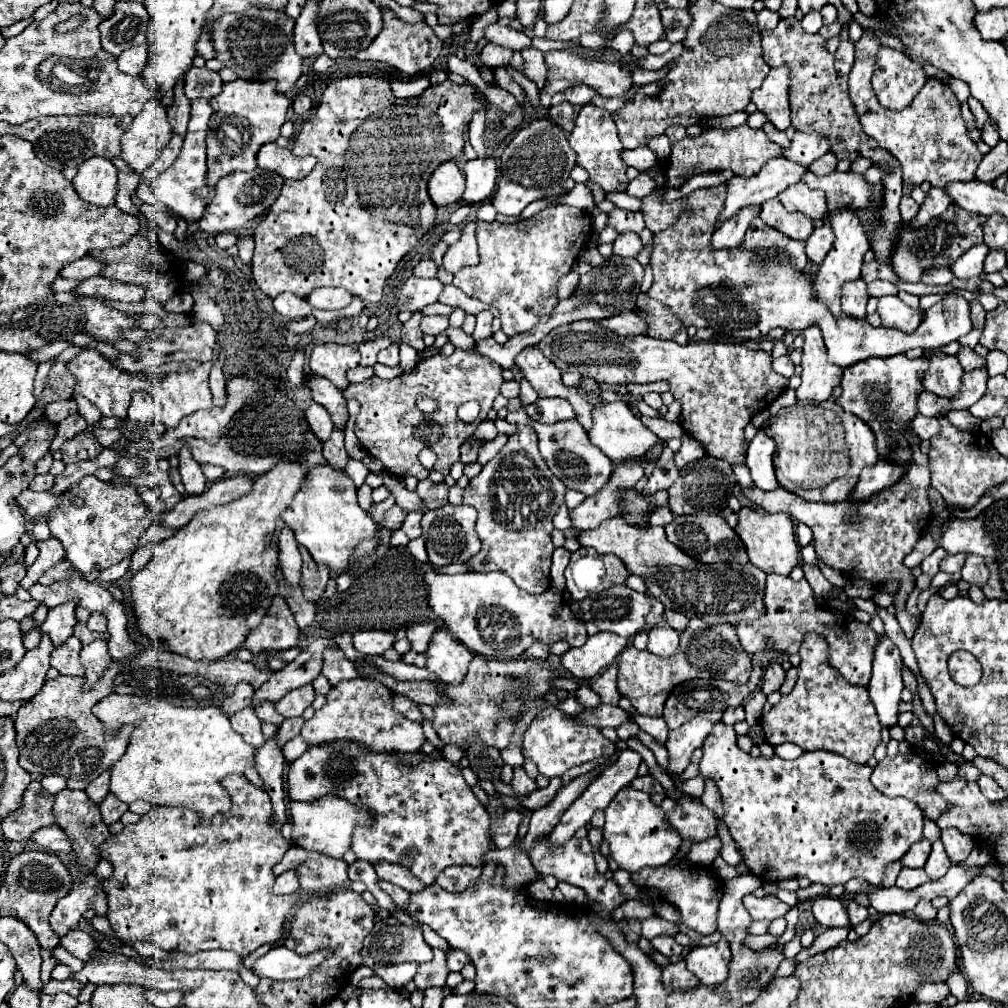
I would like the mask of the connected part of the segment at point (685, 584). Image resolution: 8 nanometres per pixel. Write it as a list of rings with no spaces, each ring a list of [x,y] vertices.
[[[609,520],[595,530],[583,530],[577,536],[581,546],[591,546],[599,554],[615,554],[623,560],[627,570],[641,576],[647,590],[663,602],[667,610],[679,610],[687,618],[705,618],[707,622],[755,620],[763,612],[765,572],[751,562],[747,564],[703,564],[683,554],[671,544],[661,526],[637,528],[625,520]]]

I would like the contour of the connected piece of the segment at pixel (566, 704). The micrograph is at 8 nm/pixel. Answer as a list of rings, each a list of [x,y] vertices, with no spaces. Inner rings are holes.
[[[570,694],[566,700],[559,703],[559,708],[569,715],[578,715],[583,712],[585,707],[576,700],[573,694]]]

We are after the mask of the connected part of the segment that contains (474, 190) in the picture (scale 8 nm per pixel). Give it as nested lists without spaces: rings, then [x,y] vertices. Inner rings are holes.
[[[491,156],[469,160],[465,164],[465,178],[467,178],[467,188],[465,194],[461,196],[461,202],[477,204],[487,200],[495,190],[495,180],[497,180],[495,160]]]

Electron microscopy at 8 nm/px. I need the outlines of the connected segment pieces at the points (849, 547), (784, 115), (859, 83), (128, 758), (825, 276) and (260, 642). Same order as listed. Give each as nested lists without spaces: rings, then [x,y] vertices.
[[[912,463],[895,486],[875,494],[865,504],[859,506],[861,516],[857,524],[843,522],[847,512],[845,502],[835,504],[807,502],[787,492],[781,486],[775,488],[773,492],[765,492],[759,488],[743,488],[743,492],[753,506],[759,506],[767,512],[785,512],[791,514],[797,522],[807,524],[813,530],[815,546],[821,546],[821,552],[817,552],[817,556],[825,566],[841,570],[849,578],[869,580],[875,586],[887,580],[899,580],[901,588],[897,590],[895,606],[903,608],[907,596],[915,588],[915,580],[911,576],[911,570],[903,566],[903,558],[913,552],[921,532],[929,524],[931,516],[931,506],[927,500],[929,484],[931,484],[929,469]]]
[[[771,68],[763,86],[753,92],[753,104],[759,112],[765,112],[769,122],[779,130],[787,130],[789,120],[789,68]]]
[[[865,30],[861,40],[855,44],[855,66],[849,72],[849,94],[859,112],[863,130],[881,144],[881,148],[889,150],[899,162],[903,170],[903,182],[921,184],[931,182],[931,186],[945,188],[949,182],[969,182],[975,178],[975,170],[983,158],[977,144],[969,138],[969,130],[961,116],[959,100],[951,92],[947,84],[941,84],[937,78],[927,78],[925,86],[913,98],[913,102],[903,110],[883,108],[875,92],[871,88],[873,64],[877,60],[877,52],[881,50],[879,38]]]
[[[113,692],[113,694],[109,694],[105,700],[101,700],[101,702],[97,702],[97,704],[93,706],[93,714],[95,714],[101,722],[105,722],[105,726],[107,726],[109,732],[111,732],[113,728],[117,730],[121,724],[133,724],[133,726],[135,726],[135,732],[131,734],[127,752],[121,756],[119,762],[115,762],[115,764],[111,766],[111,784],[109,784],[109,786],[111,786],[111,792],[113,792],[119,800],[123,800],[123,802],[127,802],[127,804],[131,804],[131,802],[135,802],[135,800],[147,800],[147,802],[151,802],[151,804],[155,804],[155,806],[189,808],[189,810],[199,812],[199,816],[201,816],[203,822],[207,824],[213,814],[229,812],[229,810],[231,810],[231,796],[229,796],[229,792],[225,792],[225,788],[221,786],[221,778],[225,778],[225,776],[229,776],[229,774],[243,774],[247,766],[253,766],[253,764],[255,764],[255,748],[253,748],[251,744],[245,744],[245,740],[241,740],[241,734],[237,734],[237,732],[231,728],[229,718],[227,718],[227,716],[221,712],[221,708],[217,708],[217,706],[207,706],[207,708],[181,708],[181,706],[173,706],[173,704],[169,704],[169,702],[165,702],[165,700],[149,700],[149,698],[145,698],[145,696],[131,696],[131,694],[117,694],[117,692]]]
[[[853,210],[833,212],[833,214],[829,214],[829,222],[835,232],[835,242],[833,242],[833,248],[829,250],[829,254],[825,256],[825,260],[819,264],[813,288],[815,288],[817,300],[827,304],[829,310],[833,312],[833,316],[839,316],[839,312],[841,312],[841,286],[845,282],[861,278],[863,254],[869,250],[869,240],[865,236],[865,230],[863,230],[859,218],[853,214]]]
[[[273,598],[273,606],[269,608],[267,618],[249,632],[245,648],[255,654],[253,664],[257,668],[267,668],[267,662],[265,662],[267,658],[261,656],[259,652],[269,648],[273,650],[293,648],[297,646],[297,636],[299,636],[299,628],[287,602]]]

